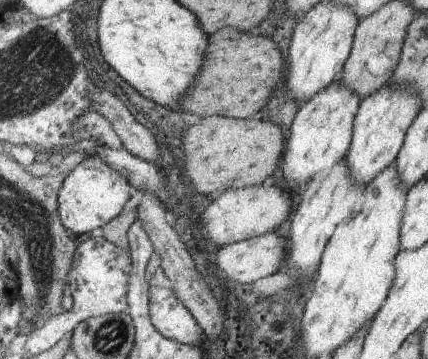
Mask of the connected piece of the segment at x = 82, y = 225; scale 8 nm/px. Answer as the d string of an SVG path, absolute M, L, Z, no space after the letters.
M89 154L68 175L59 193L59 212L64 225L76 235L103 228L133 202L130 198L131 180L118 173L116 167L100 155Z

